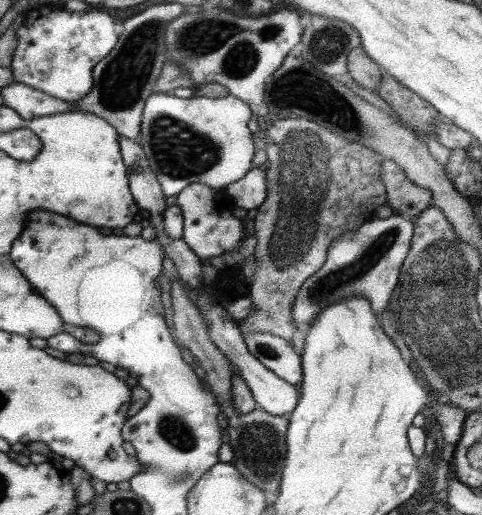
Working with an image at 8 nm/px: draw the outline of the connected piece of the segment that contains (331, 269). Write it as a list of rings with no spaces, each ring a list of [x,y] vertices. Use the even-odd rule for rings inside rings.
[[[394,214],[388,218],[366,221],[358,230],[345,232],[343,236],[341,234],[330,242],[325,263],[302,283],[294,299],[292,318],[295,329],[304,328],[307,331],[320,311],[354,295],[366,297],[370,301],[380,322],[380,314],[387,302],[390,302],[394,287],[399,281],[400,269],[408,255],[414,228],[415,224],[409,219]]]

